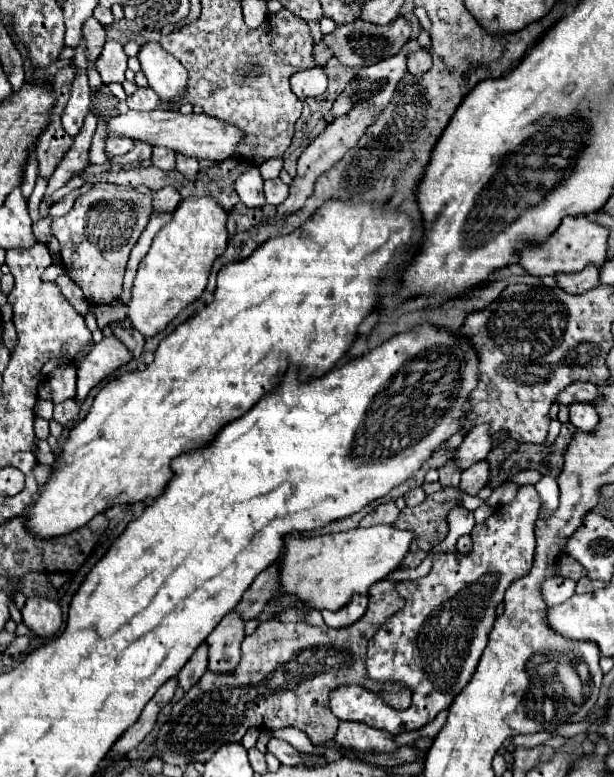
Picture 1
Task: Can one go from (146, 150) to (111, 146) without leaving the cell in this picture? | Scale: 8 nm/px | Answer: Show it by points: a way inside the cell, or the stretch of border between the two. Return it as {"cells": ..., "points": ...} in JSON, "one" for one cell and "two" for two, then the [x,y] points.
{"cells":"two","points":[[109,158],[113,156],[125,155],[126,153],[128,153],[128,151],[130,151],[130,149],[132,149],[132,147],[134,147],[135,142]]}

